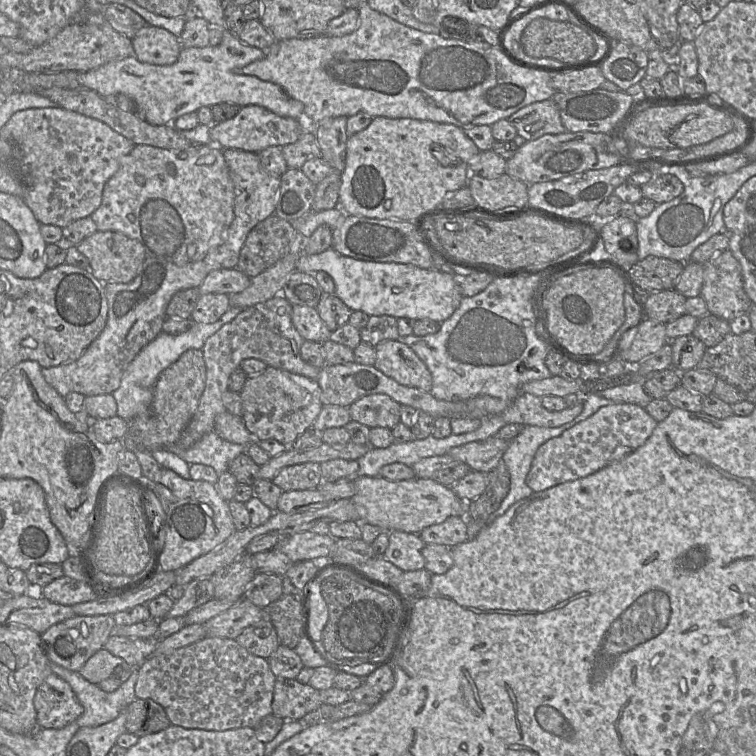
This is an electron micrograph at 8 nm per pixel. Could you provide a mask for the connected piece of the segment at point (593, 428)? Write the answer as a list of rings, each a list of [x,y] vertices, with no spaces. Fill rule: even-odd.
[[[612,403],[587,419],[543,443],[536,451],[526,483],[534,492],[584,478],[618,462],[649,438],[657,421],[644,407],[634,403]]]

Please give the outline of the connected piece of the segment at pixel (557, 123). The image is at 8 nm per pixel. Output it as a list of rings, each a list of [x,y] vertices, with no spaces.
[[[554,99],[531,103],[519,109],[507,120],[516,128],[518,135],[527,141],[535,140],[545,134],[566,132]]]

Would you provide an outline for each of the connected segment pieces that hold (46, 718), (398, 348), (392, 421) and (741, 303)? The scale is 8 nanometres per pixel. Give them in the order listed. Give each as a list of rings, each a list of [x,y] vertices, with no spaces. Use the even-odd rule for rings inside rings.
[[[52,673],[38,687],[34,696],[37,727],[60,729],[78,719],[84,708],[71,686]]]
[[[382,340],[376,346],[374,366],[401,385],[425,392],[432,388],[432,376],[425,363],[408,345],[398,340]]]
[[[370,394],[348,406],[351,420],[372,427],[392,429],[401,422],[400,404],[386,394]]]
[[[729,249],[718,253],[704,264],[700,295],[707,304],[708,313],[726,321],[731,322],[736,317],[748,313],[753,303],[744,289],[741,265]]]

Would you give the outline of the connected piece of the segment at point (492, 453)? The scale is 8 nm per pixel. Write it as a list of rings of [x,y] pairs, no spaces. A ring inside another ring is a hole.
[[[492,436],[483,441],[453,447],[446,454],[465,463],[472,471],[486,474],[497,466],[508,446],[508,440]]]

